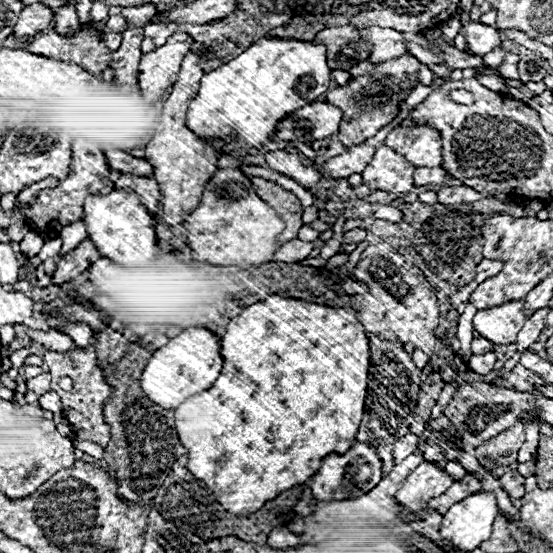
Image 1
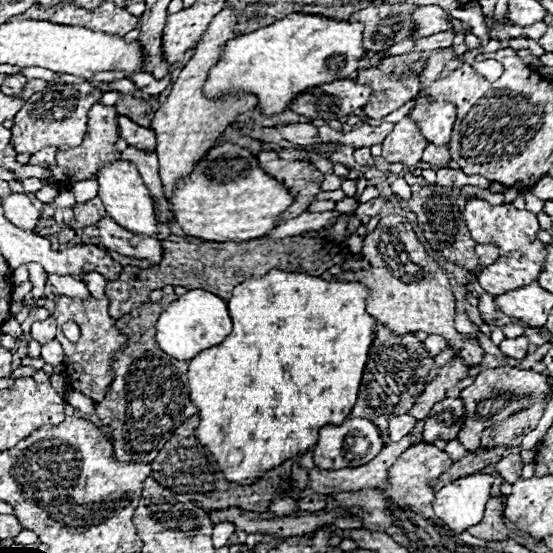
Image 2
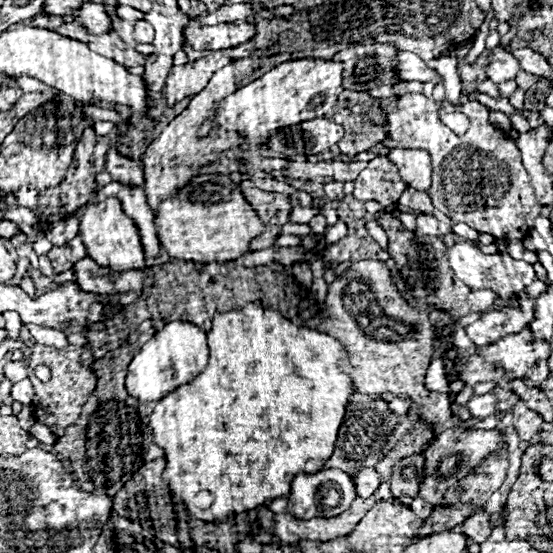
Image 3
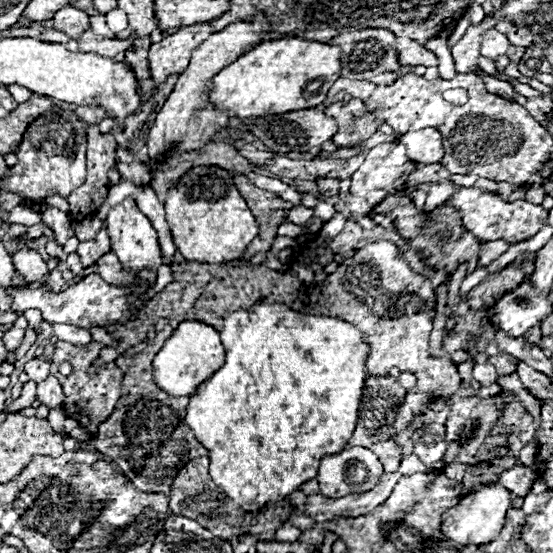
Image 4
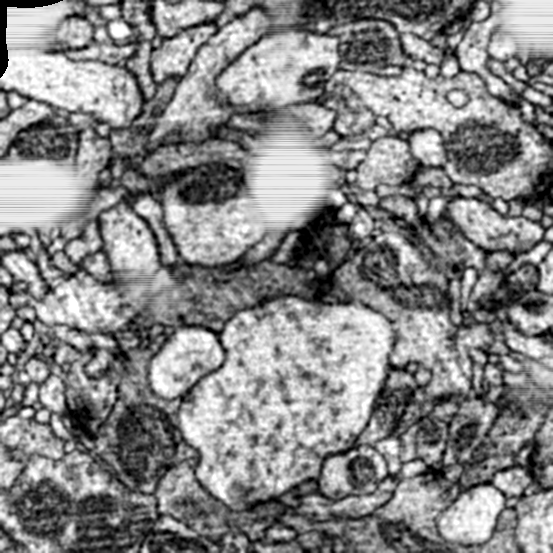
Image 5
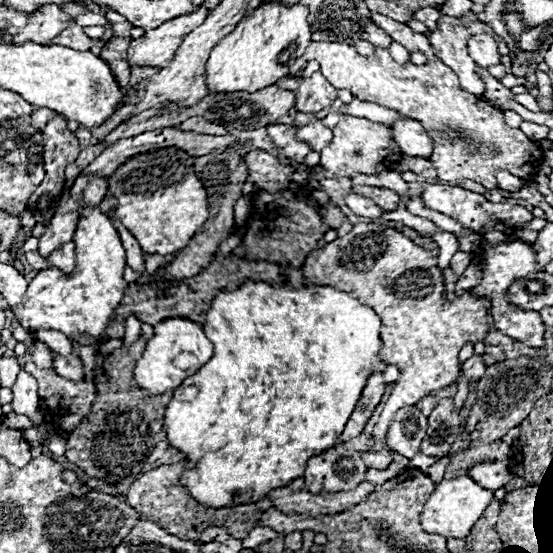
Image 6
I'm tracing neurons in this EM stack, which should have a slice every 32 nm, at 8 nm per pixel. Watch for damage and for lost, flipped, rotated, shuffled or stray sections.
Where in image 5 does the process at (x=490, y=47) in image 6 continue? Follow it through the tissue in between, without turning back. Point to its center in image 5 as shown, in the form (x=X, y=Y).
(x=503, y=45)

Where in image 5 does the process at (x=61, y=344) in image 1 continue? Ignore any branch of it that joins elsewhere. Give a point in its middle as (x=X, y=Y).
(x=76, y=338)

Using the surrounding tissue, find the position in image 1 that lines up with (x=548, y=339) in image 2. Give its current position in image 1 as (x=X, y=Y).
(x=514, y=356)

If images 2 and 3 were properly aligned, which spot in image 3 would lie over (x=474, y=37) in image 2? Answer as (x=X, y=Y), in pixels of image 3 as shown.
(x=445, y=89)

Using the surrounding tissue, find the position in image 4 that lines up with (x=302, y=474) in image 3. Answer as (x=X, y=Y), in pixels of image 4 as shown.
(x=327, y=456)

